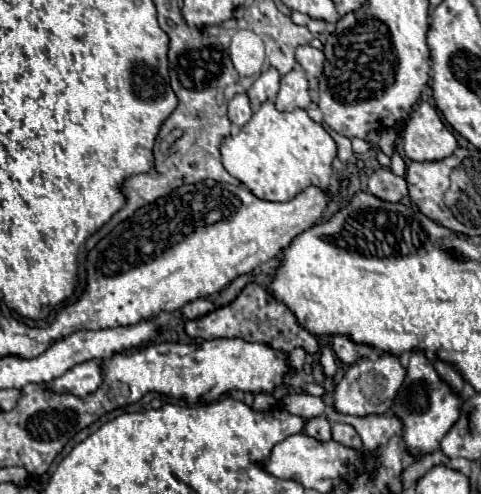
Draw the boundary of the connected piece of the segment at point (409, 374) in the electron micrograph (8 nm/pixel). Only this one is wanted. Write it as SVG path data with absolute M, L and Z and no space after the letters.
M414 351L406 367L406 379L402 387L398 389L394 405L392 405L392 413L402 421L402 427L404 427L406 449L412 455L434 453L440 447L442 437L456 423L460 415L460 403L462 399L458 395L452 395L452 391L448 391L448 387L440 383L440 377L436 375L432 363L424 357L424 353Z

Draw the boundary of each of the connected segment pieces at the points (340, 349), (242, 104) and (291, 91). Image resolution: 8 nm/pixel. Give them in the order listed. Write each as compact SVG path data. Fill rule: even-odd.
M334 335L332 337L332 349L336 353L336 357L346 363L346 365L352 365L354 361L358 359L364 359L364 357L376 357L378 353L372 349L372 347L366 347L366 345L356 345L350 337L346 335Z
M240 93L236 95L230 105L228 105L228 117L232 123L236 123L238 127L246 125L252 117L252 107L250 107L250 99L246 93Z
M296 67L290 73L286 73L280 79L280 91L276 97L276 109L278 111L294 111L294 109L306 109L312 103L310 89L308 89L308 79L306 73Z

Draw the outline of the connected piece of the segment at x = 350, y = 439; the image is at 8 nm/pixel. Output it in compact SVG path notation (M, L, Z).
M334 423L332 425L332 439L344 447L350 447L350 449L356 449L360 451L362 449L362 441L356 433L356 429L352 425L346 425L346 423Z

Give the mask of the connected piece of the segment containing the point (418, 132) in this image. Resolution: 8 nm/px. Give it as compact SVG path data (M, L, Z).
M426 101L410 113L402 133L404 155L412 161L440 161L454 153L458 147L454 135L444 127L434 107Z

